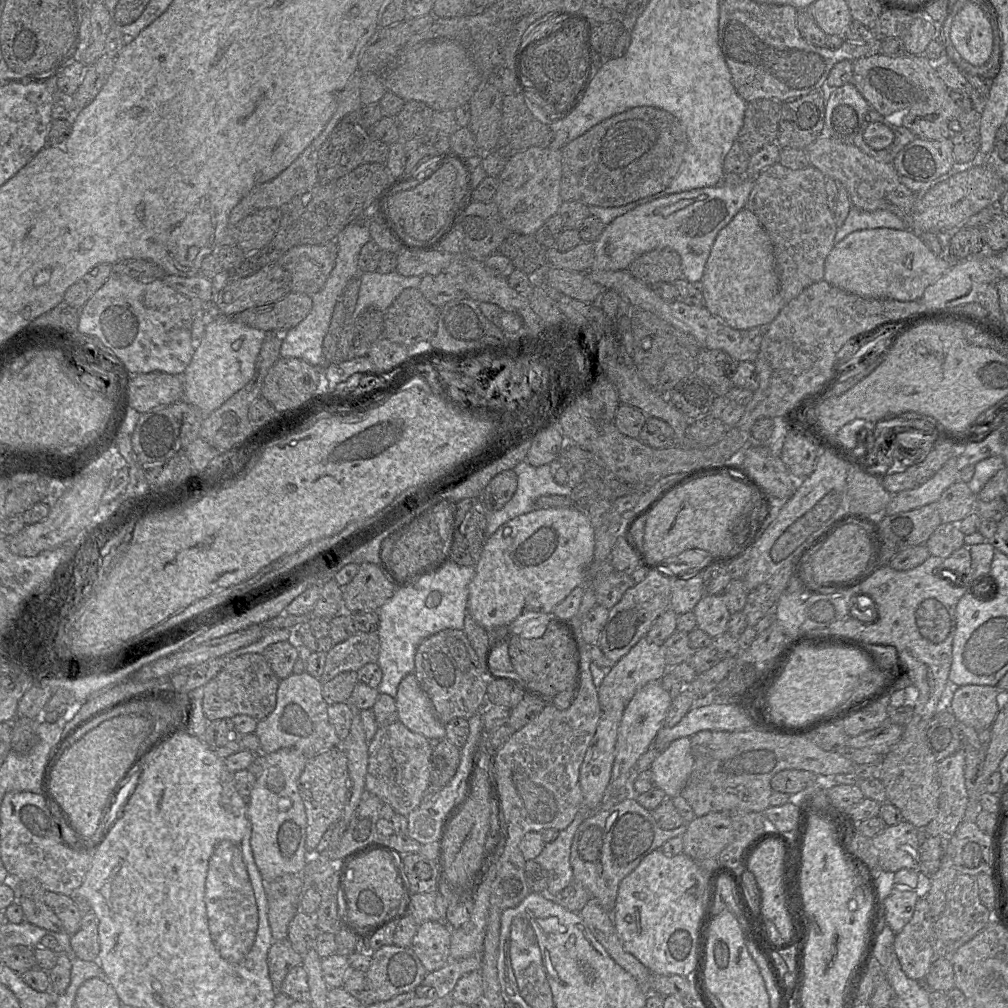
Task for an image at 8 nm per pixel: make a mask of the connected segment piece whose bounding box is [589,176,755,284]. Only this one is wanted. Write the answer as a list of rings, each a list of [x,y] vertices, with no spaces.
[[[743,177],[735,186],[704,187],[670,194],[615,218],[594,242],[594,260],[589,271],[627,270],[642,254],[657,248],[671,248],[681,257],[682,277],[699,284],[718,232],[744,208],[755,177]]]

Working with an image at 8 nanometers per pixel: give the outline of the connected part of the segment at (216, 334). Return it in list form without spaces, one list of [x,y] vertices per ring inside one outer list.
[[[218,314],[206,327],[195,344],[195,351],[182,377],[183,398],[209,415],[253,377],[255,363],[266,332],[238,320]]]

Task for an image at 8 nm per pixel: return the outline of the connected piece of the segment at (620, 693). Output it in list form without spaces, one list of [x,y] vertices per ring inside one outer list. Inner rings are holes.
[[[642,638],[632,649],[610,669],[598,688],[598,697],[602,712],[624,711],[635,693],[651,682],[659,682],[667,673],[668,666],[663,656],[662,645],[654,644]]]

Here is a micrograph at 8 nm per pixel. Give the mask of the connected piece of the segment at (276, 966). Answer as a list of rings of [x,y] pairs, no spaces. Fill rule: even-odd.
[[[287,938],[272,943],[267,962],[272,985],[277,991],[279,991],[287,973],[302,964],[302,961],[303,957],[295,951]]]

